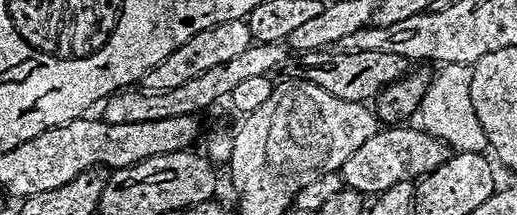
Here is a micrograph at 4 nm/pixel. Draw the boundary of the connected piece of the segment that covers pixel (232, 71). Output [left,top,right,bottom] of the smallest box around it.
[101,43,288,124]

